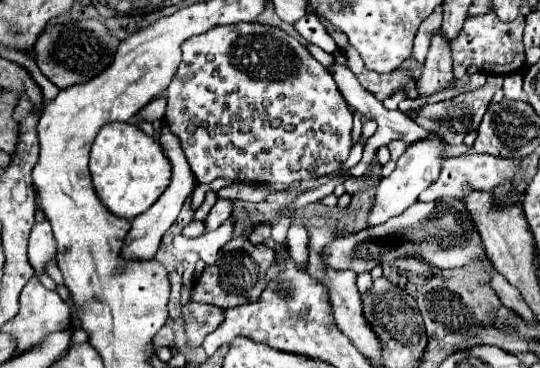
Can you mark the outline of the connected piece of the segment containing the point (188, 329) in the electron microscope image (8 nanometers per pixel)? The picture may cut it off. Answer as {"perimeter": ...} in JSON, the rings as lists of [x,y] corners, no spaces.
{"perimeter":[[[187,303],[183,307],[185,313],[185,333],[193,345],[201,345],[203,339],[221,325],[225,319],[225,311],[221,307],[213,307],[207,303]]]}

